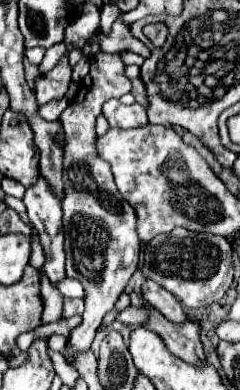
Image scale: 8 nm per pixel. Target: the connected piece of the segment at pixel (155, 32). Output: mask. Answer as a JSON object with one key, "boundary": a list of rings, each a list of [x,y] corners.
{"boundary":[[[154,23],[154,25],[148,25],[148,39],[156,45],[156,47],[162,47],[164,41],[166,41],[166,25],[164,23]]]}

